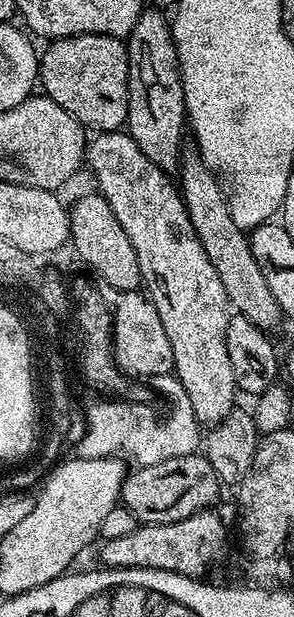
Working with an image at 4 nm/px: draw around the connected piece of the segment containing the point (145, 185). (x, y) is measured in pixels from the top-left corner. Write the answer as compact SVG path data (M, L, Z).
M129 132L98 133L87 144L85 164L98 180L97 192L112 207L124 235L132 239L142 285L168 331L174 373L188 391L199 426L215 427L235 408L236 386L228 360L226 328L232 316L223 283L189 221L179 186L136 143Z

